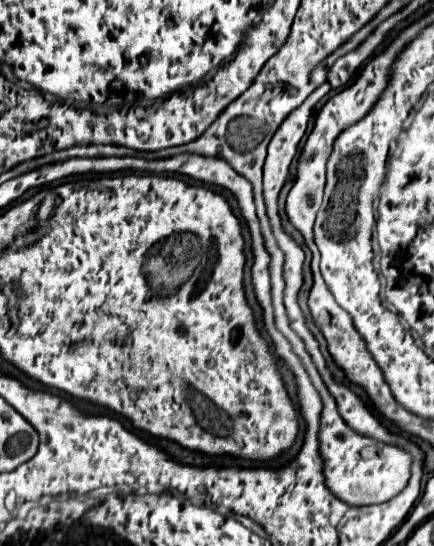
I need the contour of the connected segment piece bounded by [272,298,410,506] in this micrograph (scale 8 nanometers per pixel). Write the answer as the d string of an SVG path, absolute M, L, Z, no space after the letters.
M274 298L272 306L274 306L276 328L280 328L280 332L284 332L286 340L292 344L292 352L296 352L296 356L300 356L304 368L308 368L308 376L322 398L322 414L320 414L320 430L318 430L318 442L320 442L318 456L322 460L324 484L330 488L330 492L336 498L340 498L342 502L346 502L350 506L382 504L382 502L394 498L406 486L406 482L410 478L410 454L396 448L396 446L388 446L388 444L382 444L378 440L370 440L366 436L360 436L342 420L342 416L336 410L336 402L328 394L326 386L322 384L322 378L320 378L318 370L314 368L312 360L306 364L308 352L304 350L304 342L288 326L282 298L280 298L280 304L276 304L276 298Z

